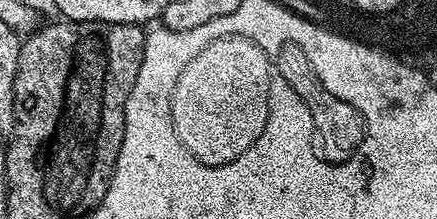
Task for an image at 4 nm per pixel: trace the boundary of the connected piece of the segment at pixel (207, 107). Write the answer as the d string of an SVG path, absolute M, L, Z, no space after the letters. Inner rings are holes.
M237 35L217 38L209 42L177 78L172 96L172 115L176 117L177 128L189 144L190 151L201 155L207 163L238 159L255 140L259 140L259 132L263 132L269 119L271 105L271 97L269 98L271 58L265 54L268 53L249 38L240 38ZM235 56L243 62L243 66L233 68Z

